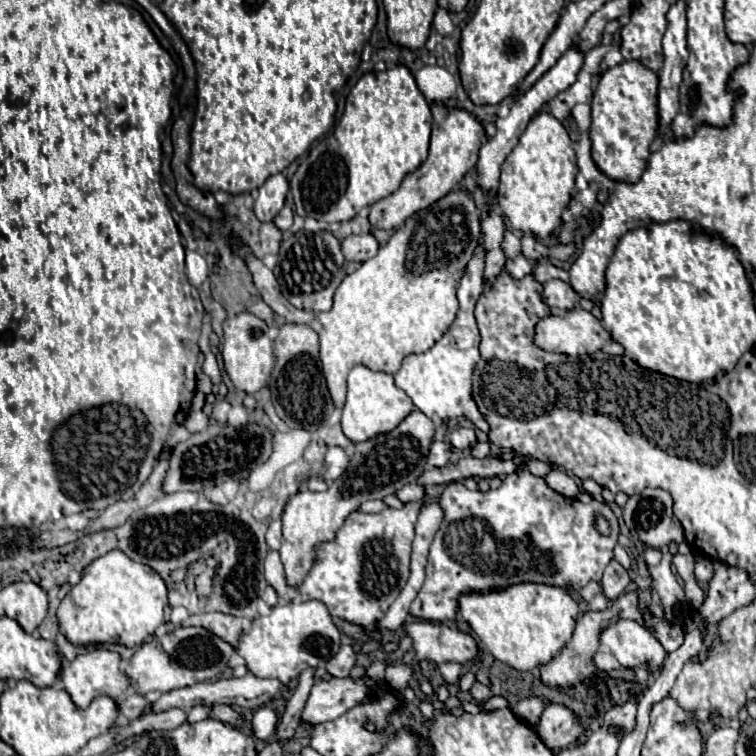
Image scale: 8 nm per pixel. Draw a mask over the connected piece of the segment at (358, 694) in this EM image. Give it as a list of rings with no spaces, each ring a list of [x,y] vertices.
[[[330,678],[314,682],[306,706],[302,710],[302,724],[322,724],[328,720],[336,720],[346,710],[354,708],[362,696],[366,696],[366,688],[370,688],[374,680],[370,678]]]

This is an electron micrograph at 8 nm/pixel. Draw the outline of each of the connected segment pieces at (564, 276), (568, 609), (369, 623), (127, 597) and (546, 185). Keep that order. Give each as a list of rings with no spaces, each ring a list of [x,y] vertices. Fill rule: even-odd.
[[[538,260],[536,266],[534,266],[532,276],[534,276],[540,284],[544,284],[544,282],[548,282],[548,280],[554,280],[554,278],[568,282],[568,272],[562,270],[562,268],[558,268],[558,266],[554,266],[554,264],[550,264],[548,260]]]
[[[520,582],[502,590],[462,592],[458,598],[458,614],[476,632],[482,648],[496,660],[522,672],[550,662],[566,646],[572,638],[578,612],[578,604],[560,586],[534,582]]]
[[[406,502],[400,510],[386,508],[378,514],[352,512],[336,538],[316,548],[316,560],[300,586],[300,600],[320,600],[334,618],[344,618],[366,628],[376,626],[398,598],[410,576],[414,524],[422,502]]]
[[[110,550],[106,556],[90,562],[82,580],[72,588],[70,606],[60,604],[58,620],[62,634],[72,644],[122,644],[128,648],[140,646],[164,622],[164,606],[168,590],[164,580],[152,568],[130,560],[120,550]]]
[[[538,112],[530,122],[524,134],[520,136],[514,150],[508,154],[500,168],[500,186],[498,186],[498,206],[502,214],[508,218],[508,222],[522,230],[524,234],[532,234],[538,238],[548,238],[558,226],[560,216],[566,210],[568,202],[574,196],[574,178],[576,178],[576,152],[572,150],[572,140],[566,132],[566,128],[548,112]]]

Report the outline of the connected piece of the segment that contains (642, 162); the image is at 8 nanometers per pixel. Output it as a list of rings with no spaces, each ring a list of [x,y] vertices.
[[[626,60],[614,68],[602,72],[598,88],[592,98],[592,160],[596,166],[616,182],[638,182],[646,170],[650,156],[650,142],[658,134],[658,74]]]

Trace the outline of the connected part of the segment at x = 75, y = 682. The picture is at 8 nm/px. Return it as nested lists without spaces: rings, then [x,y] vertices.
[[[92,648],[86,654],[76,656],[72,662],[68,662],[66,666],[62,666],[60,670],[60,680],[64,684],[64,690],[70,694],[72,702],[78,708],[86,708],[96,696],[112,696],[118,698],[126,688],[128,688],[128,680],[124,676],[124,672],[120,670],[120,656],[116,652],[110,652],[106,648]]]

